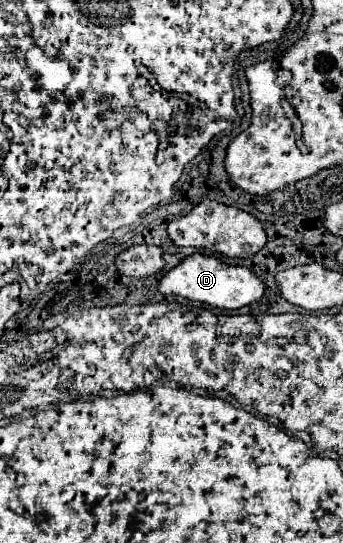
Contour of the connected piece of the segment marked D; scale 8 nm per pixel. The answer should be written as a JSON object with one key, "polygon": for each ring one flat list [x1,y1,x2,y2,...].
{"polygon":[[195,253,187,257,183,263,179,263,177,267,173,267,171,271,167,271,167,275,163,275,159,283,159,291,163,295,179,295,219,309,241,309,245,305,259,301,265,293,265,285,249,267,227,265,213,255]]}

